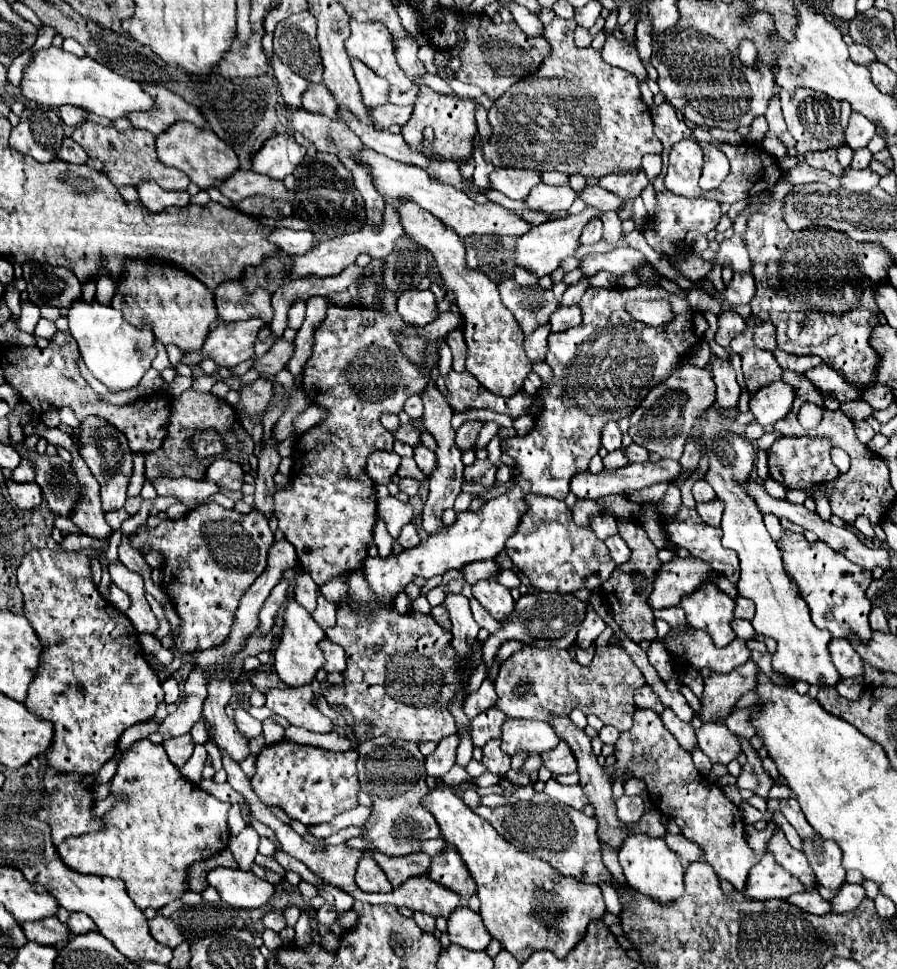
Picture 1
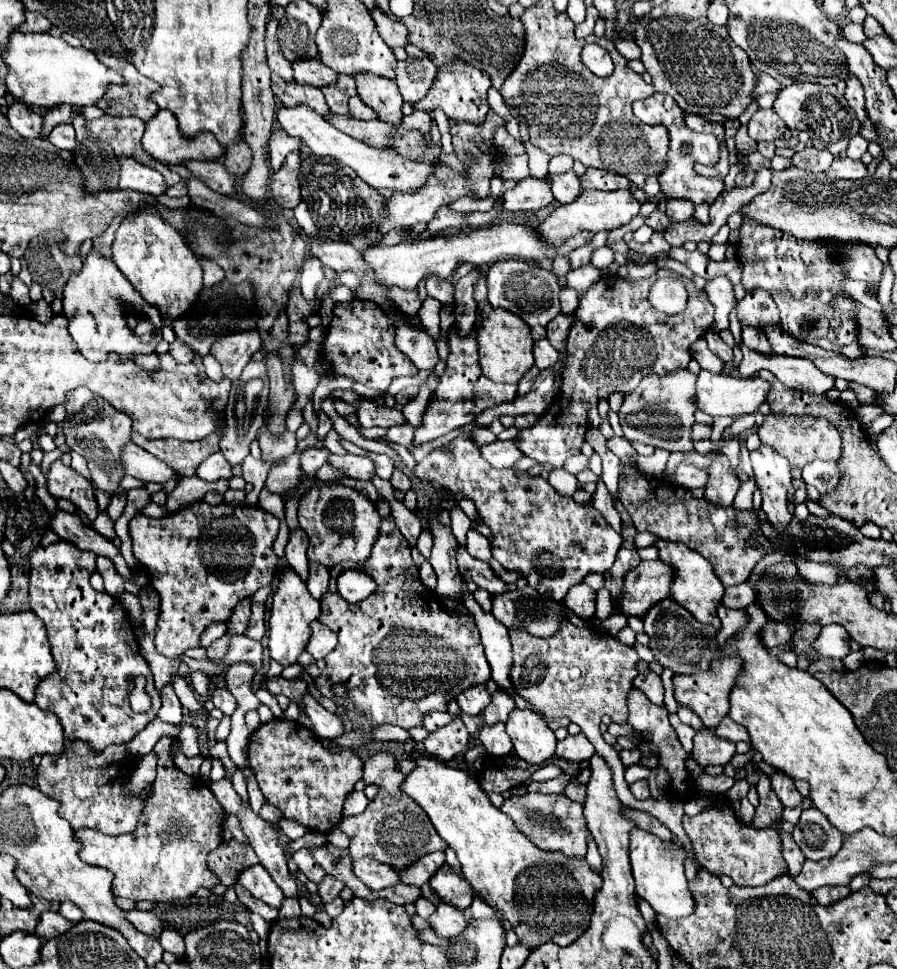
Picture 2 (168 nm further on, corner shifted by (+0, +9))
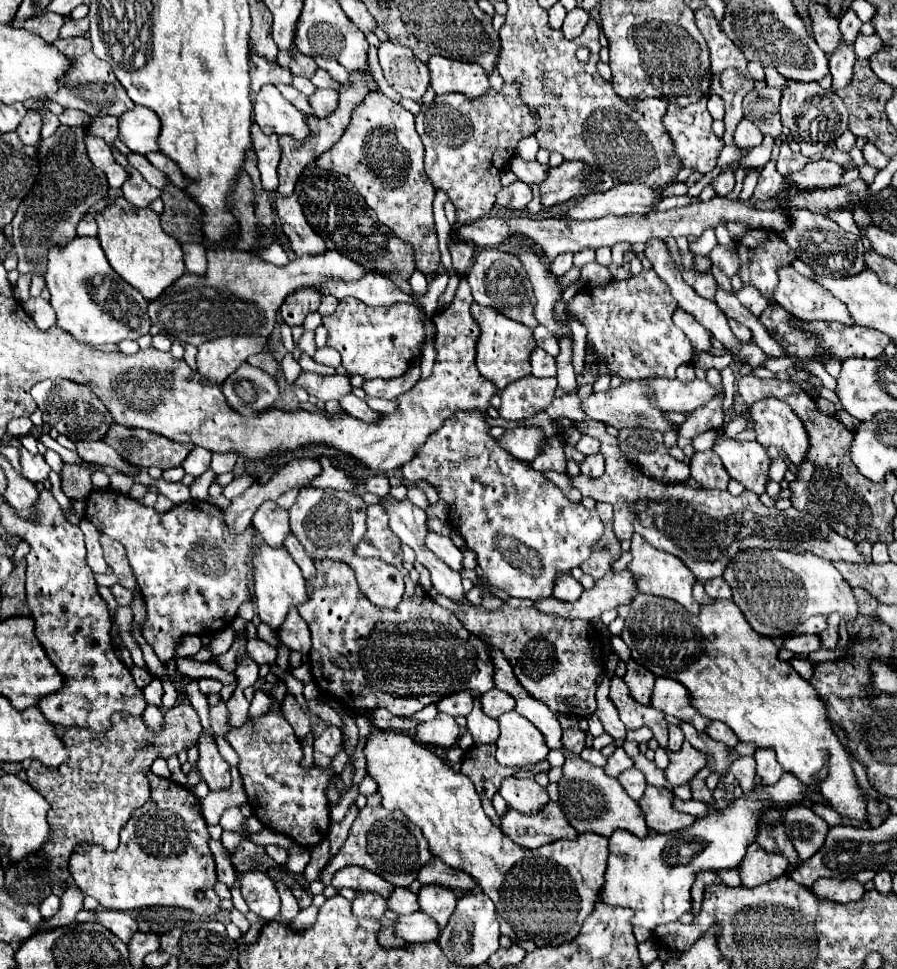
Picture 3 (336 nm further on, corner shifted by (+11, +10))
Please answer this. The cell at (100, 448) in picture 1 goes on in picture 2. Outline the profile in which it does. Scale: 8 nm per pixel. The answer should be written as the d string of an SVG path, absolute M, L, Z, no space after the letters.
M87 388L71 390L65 400L65 410L67 410L67 416L63 420L63 434L67 438L67 446L87 460L93 476L93 484L113 494L121 478L125 476L119 456L123 446L129 442L131 420L123 412L111 408L111 404L107 404L103 398L95 396Z

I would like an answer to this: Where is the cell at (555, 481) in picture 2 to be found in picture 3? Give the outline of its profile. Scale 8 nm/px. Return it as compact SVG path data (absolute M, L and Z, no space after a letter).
M582 421L578 423L578 429L600 439L600 453L606 459L606 473L600 479L588 479L584 475L570 477L572 487L594 501L608 501L614 505L614 533L620 541L640 533L652 547L684 559L700 583L720 577L736 553L750 547L784 549L802 555L812 553L828 561L872 563L870 557L858 551L858 545L852 539L840 535L826 521L820 521L810 513L796 511L794 507L786 511L776 507L770 509L762 505L752 491L744 491L734 497L728 491L692 489L686 483L676 483L676 487L656 483L654 479L648 479L648 475L640 473L638 467L628 463L624 453L620 453L618 439L608 435L604 423Z

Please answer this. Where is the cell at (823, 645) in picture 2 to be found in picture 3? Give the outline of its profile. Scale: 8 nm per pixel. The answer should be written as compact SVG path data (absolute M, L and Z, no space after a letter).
M792 635L792 637L784 639L782 647L790 649L796 655L808 655L808 653L820 649L822 643L820 643L818 635Z

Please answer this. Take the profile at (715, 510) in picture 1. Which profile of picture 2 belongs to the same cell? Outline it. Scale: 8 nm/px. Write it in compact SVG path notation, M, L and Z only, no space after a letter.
M721 454L707 470L709 480L705 486L705 498L719 506L731 506L735 500L735 494L741 486L739 478L735 476L731 462L725 454Z

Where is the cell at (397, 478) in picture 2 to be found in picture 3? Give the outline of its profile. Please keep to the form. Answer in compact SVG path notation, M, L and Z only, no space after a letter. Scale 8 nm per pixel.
M384 473L366 479L366 491L370 491L370 493L376 493L380 497L386 497L390 493L390 489L392 489L390 487L390 481L388 481L388 477Z

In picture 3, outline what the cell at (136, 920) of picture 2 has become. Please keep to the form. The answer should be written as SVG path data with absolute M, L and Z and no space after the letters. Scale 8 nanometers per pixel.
M102 909L102 911L98 911L98 921L100 921L100 925L108 927L108 931L112 931L116 937L120 937L124 943L128 943L128 939L138 931L136 919L124 911L116 913L116 911Z

